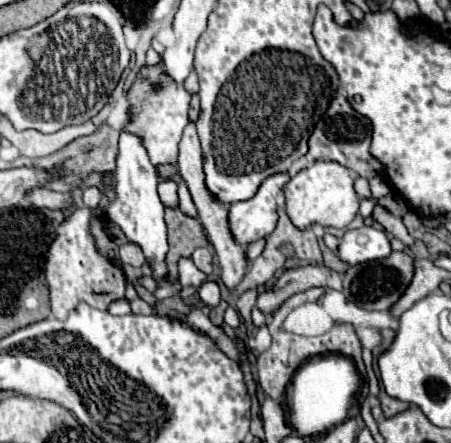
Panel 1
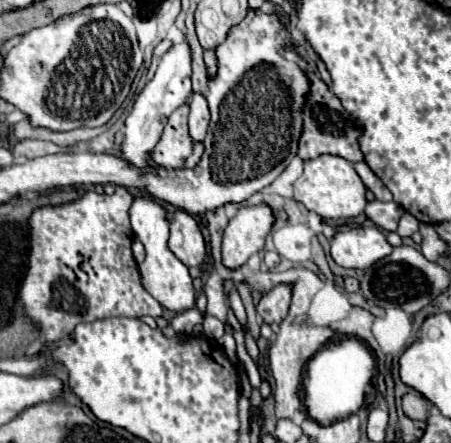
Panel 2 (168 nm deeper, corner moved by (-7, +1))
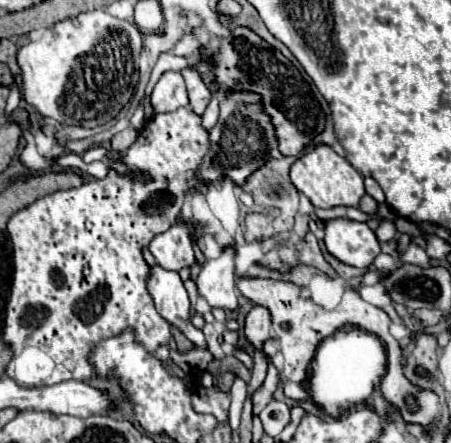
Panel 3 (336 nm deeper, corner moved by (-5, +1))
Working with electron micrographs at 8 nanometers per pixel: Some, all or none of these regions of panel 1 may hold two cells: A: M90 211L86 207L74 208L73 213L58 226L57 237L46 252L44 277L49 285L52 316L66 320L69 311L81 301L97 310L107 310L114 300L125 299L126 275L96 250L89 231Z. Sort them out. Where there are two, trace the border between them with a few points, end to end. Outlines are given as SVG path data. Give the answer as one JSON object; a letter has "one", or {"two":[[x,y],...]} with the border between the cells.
{"A":"one"}

